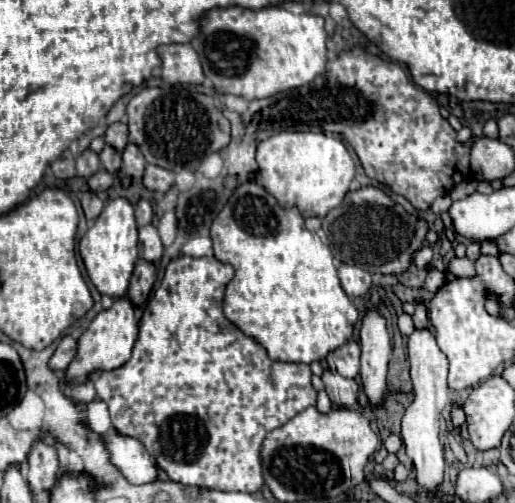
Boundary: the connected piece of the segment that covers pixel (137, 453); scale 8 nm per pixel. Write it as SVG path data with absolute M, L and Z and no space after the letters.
M113 426L101 434L111 464L133 484L145 484L157 480L157 466L145 446L131 436L119 434Z

